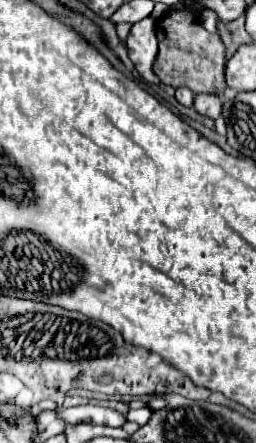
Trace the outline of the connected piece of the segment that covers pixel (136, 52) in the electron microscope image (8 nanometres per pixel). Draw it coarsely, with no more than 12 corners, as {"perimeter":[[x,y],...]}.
{"perimeter":[[146,17],[128,34],[130,58],[146,82],[158,84],[156,23]]}

